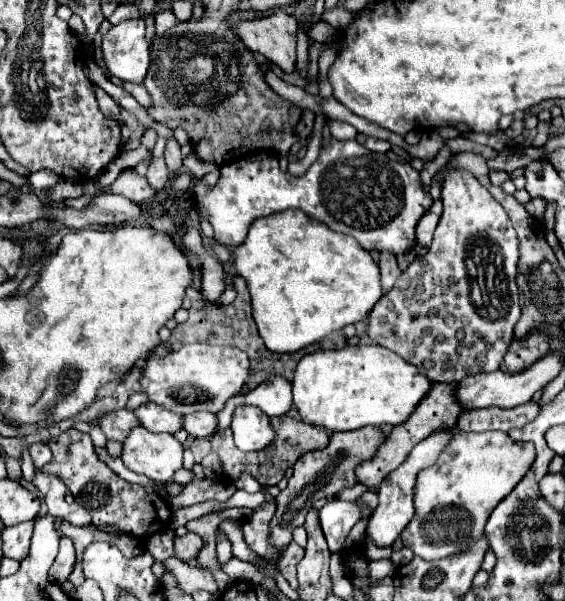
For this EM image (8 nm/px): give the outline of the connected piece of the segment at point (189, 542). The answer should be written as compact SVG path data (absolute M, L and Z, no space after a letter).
M187 532L185 536L177 536L175 538L175 552L177 552L177 556L181 560L193 558L193 554L197 554L201 546L203 546L203 538L199 538L193 532Z

